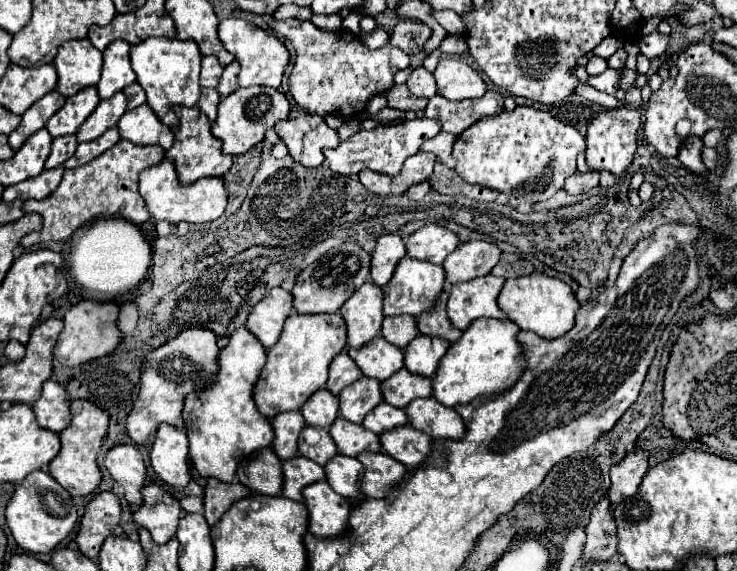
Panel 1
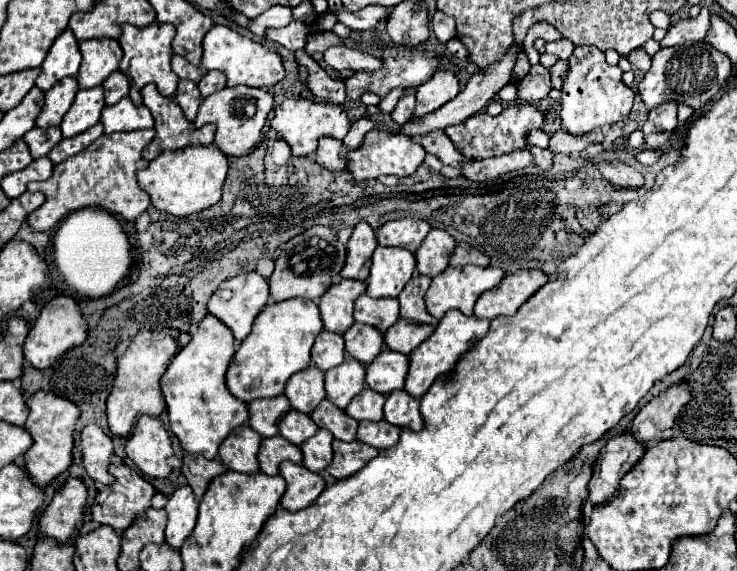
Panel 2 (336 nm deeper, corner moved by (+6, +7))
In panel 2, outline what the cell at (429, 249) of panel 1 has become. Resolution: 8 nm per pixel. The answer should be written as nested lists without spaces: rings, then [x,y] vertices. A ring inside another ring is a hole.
[[[395,219],[387,221],[377,231],[377,243],[385,247],[403,247],[411,253],[417,253],[417,247],[423,243],[425,235],[431,231],[431,225],[421,219]]]

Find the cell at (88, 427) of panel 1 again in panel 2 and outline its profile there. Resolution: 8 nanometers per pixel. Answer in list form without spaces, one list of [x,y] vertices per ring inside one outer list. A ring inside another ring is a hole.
[[[35,393],[29,401],[29,419],[25,423],[25,429],[33,437],[31,449],[25,453],[25,467],[29,471],[29,477],[37,487],[47,487],[55,477],[65,473],[73,465],[73,431],[75,423],[81,415],[81,409],[77,403],[57,397],[55,393]]]

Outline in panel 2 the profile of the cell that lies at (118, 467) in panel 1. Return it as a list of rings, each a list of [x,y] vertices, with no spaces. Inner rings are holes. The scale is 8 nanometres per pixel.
[[[91,423],[81,431],[81,451],[87,473],[103,485],[113,483],[113,475],[109,475],[113,441],[103,433],[101,427]]]

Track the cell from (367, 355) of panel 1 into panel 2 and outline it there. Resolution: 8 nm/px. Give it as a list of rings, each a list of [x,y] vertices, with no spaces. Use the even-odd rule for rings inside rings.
[[[353,323],[345,337],[345,351],[363,365],[369,365],[383,351],[383,335],[365,323]]]

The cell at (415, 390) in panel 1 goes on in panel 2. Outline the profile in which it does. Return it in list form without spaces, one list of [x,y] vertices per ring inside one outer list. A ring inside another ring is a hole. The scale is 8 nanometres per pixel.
[[[383,349],[369,365],[367,365],[367,387],[389,395],[395,389],[403,389],[405,377],[407,377],[409,357],[399,355],[397,351]]]

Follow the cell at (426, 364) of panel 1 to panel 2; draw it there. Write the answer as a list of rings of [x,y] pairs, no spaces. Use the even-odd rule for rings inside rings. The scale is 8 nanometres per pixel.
[[[399,319],[385,333],[385,343],[387,343],[387,347],[391,351],[399,351],[403,355],[411,355],[411,351],[415,347],[419,347],[431,333],[433,333],[431,325],[421,325],[421,323]]]

